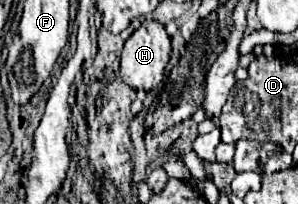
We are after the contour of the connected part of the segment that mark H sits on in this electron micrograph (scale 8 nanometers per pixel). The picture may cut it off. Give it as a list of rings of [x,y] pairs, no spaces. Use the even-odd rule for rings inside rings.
[[[154,19],[142,21],[142,25],[124,43],[122,59],[120,59],[122,81],[128,83],[132,89],[144,89],[144,91],[154,89],[162,81],[168,57],[170,57],[170,37],[164,25],[160,25]]]

